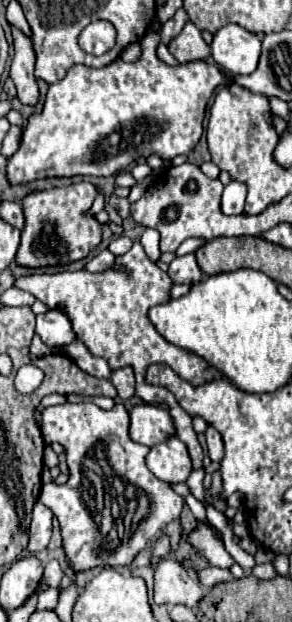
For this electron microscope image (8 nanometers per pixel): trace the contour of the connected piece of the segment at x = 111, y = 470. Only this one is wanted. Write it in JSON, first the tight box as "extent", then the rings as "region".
{"extent":[39,402,183,572],"region":[[[93,402],[59,404],[43,408],[43,438],[45,442],[59,442],[67,454],[69,480],[63,486],[45,484],[39,500],[51,508],[61,524],[63,550],[67,562],[75,572],[105,566],[131,566],[135,556],[147,548],[147,544],[175,518],[183,508],[183,498],[177,496],[169,484],[155,478],[145,464],[149,446],[137,444],[129,438],[129,412],[117,402],[111,410],[103,410]]]}

